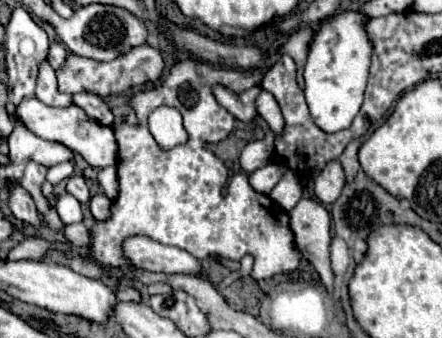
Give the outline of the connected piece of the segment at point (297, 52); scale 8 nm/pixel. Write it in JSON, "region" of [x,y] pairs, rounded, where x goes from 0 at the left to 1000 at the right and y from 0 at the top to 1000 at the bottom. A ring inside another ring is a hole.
{"region":[[[688,77],[688,83],[679,83],[674,95],[661,95],[661,101],[643,118],[643,130],[629,142],[629,154],[633,154],[633,160],[652,160],[652,166],[661,166],[661,172],[665,172],[665,183],[672,195],[670,234],[674,251],[683,263],[690,249],[686,213],[692,189],[692,166],[697,166],[697,136],[701,136],[701,124],[706,124],[710,101],[715,101],[715,89],[710,89],[710,83]]]}

